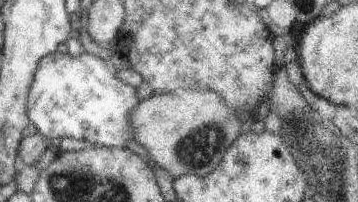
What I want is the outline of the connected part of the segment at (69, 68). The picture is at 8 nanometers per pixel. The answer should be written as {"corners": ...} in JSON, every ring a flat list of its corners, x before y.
{"corners":[[59,52,39,61,28,93,28,118,44,138,73,137,99,146,126,146,134,139,131,110,139,103,137,88,123,83,109,61,87,54,72,57]]}

